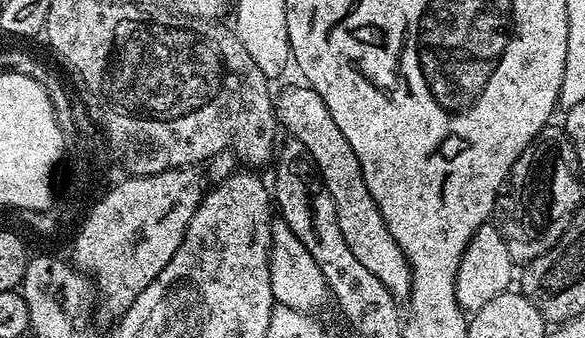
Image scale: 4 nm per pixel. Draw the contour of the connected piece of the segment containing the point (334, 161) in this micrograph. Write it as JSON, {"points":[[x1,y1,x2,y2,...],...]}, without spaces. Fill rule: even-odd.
{"points":[[309,85,301,86,290,87,279,95,277,92,276,114,279,124,285,130,287,127,289,134,300,140,304,149,308,149,313,157,318,174,321,175,328,193,332,193,334,198,340,233,344,233,344,241,348,241,348,249,352,249,356,261,366,266,395,300,409,300,410,266,404,253,396,245,372,193,368,193,368,185,364,185,360,161,356,161,352,145,348,145,344,133,340,133,340,128,336,126,336,121,332,121,328,105,324,105,324,101]]}

